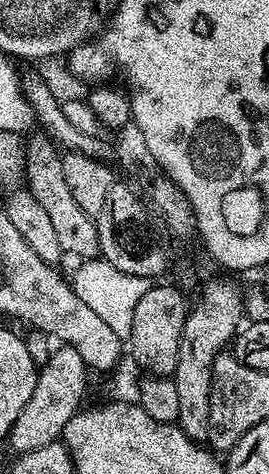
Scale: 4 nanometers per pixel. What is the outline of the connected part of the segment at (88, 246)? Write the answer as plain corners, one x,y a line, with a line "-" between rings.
45,133
31,134
25,140
26,147
26,178
25,190
40,201
60,241
60,249
67,255
79,255
79,260
99,258
97,222
80,209
76,197
72,197
72,189
68,189
68,177
64,177
62,155
53,139

